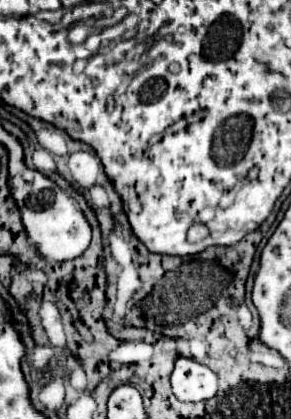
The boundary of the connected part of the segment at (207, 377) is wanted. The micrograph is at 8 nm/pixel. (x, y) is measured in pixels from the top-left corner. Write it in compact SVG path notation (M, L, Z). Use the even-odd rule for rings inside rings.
M179 358L171 374L171 388L183 402L207 400L217 392L217 376L207 366L191 358Z

